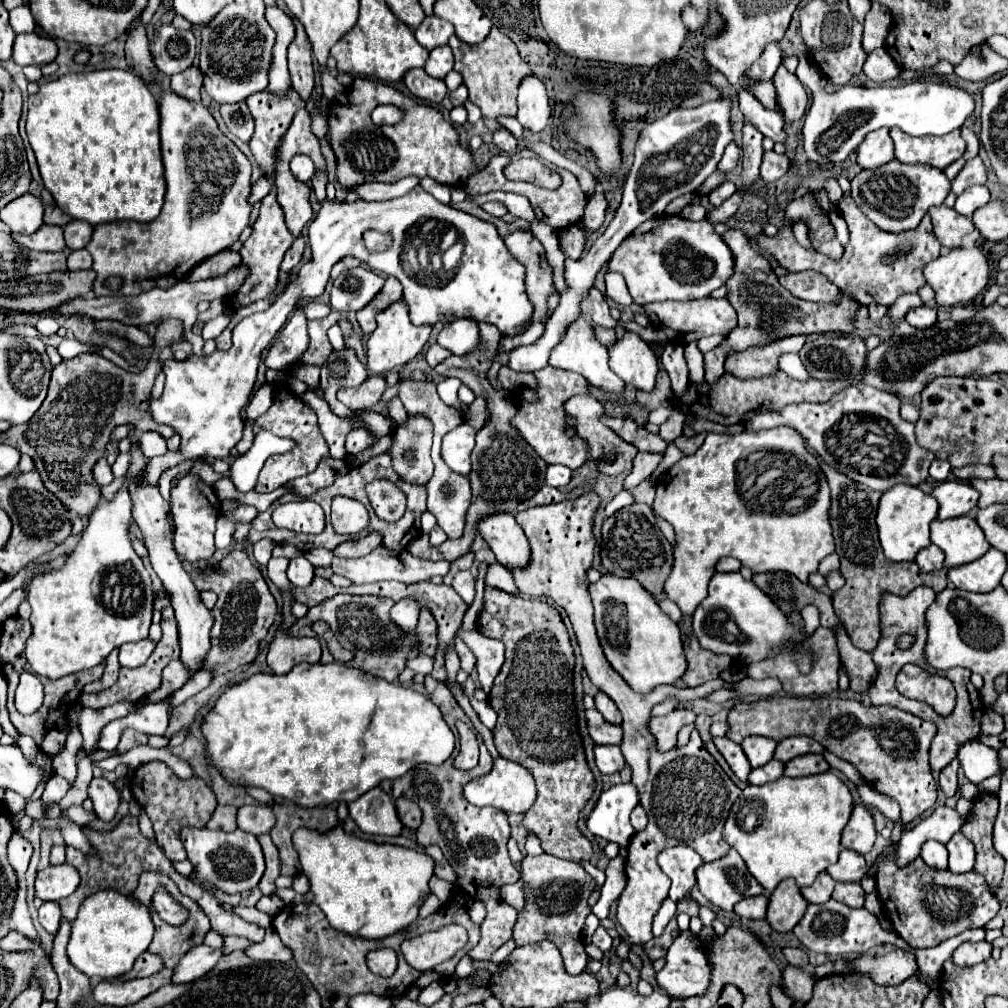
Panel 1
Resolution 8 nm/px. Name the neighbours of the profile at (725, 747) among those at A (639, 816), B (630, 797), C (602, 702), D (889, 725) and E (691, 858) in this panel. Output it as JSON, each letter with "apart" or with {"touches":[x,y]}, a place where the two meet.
{"A":"apart","B":"apart","C":"apart","D":{"touches":[732,740]},"E":"apart"}

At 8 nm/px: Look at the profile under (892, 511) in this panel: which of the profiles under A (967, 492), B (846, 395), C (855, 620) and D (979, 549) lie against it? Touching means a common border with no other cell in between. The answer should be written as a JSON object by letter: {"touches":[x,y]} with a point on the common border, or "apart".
{"A":{"touches":[938,504]},"B":{"touches":[899,483]},"C":{"touches":[880,542]},"D":{"touches":[929,529]}}

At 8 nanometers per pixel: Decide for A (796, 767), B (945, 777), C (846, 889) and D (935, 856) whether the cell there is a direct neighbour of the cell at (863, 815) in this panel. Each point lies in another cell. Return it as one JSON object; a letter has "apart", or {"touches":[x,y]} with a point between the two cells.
{"A":"apart","B":"apart","C":"apart","D":"apart"}

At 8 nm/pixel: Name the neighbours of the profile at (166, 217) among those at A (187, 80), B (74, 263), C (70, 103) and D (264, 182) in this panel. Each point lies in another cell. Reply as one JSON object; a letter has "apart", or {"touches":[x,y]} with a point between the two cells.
{"A":{"touches":[184,96]},"B":{"touches":[91,257]},"C":{"touches":[164,179]},"D":{"touches":[250,195]}}

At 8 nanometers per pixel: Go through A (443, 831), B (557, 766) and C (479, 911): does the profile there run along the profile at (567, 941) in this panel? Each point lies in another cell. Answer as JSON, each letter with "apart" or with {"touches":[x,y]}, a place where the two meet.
{"A":{"touches":[514,924]},"B":{"touches":[561,857]},"C":"apart"}

